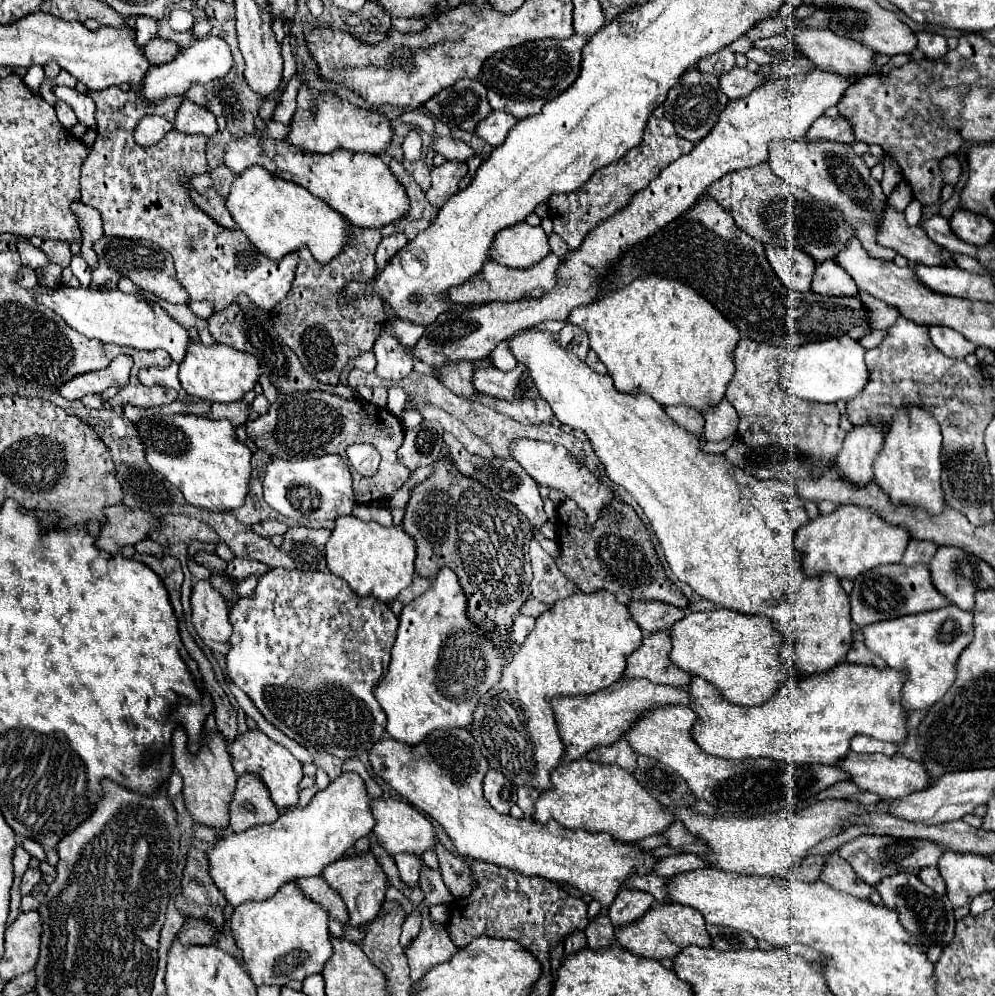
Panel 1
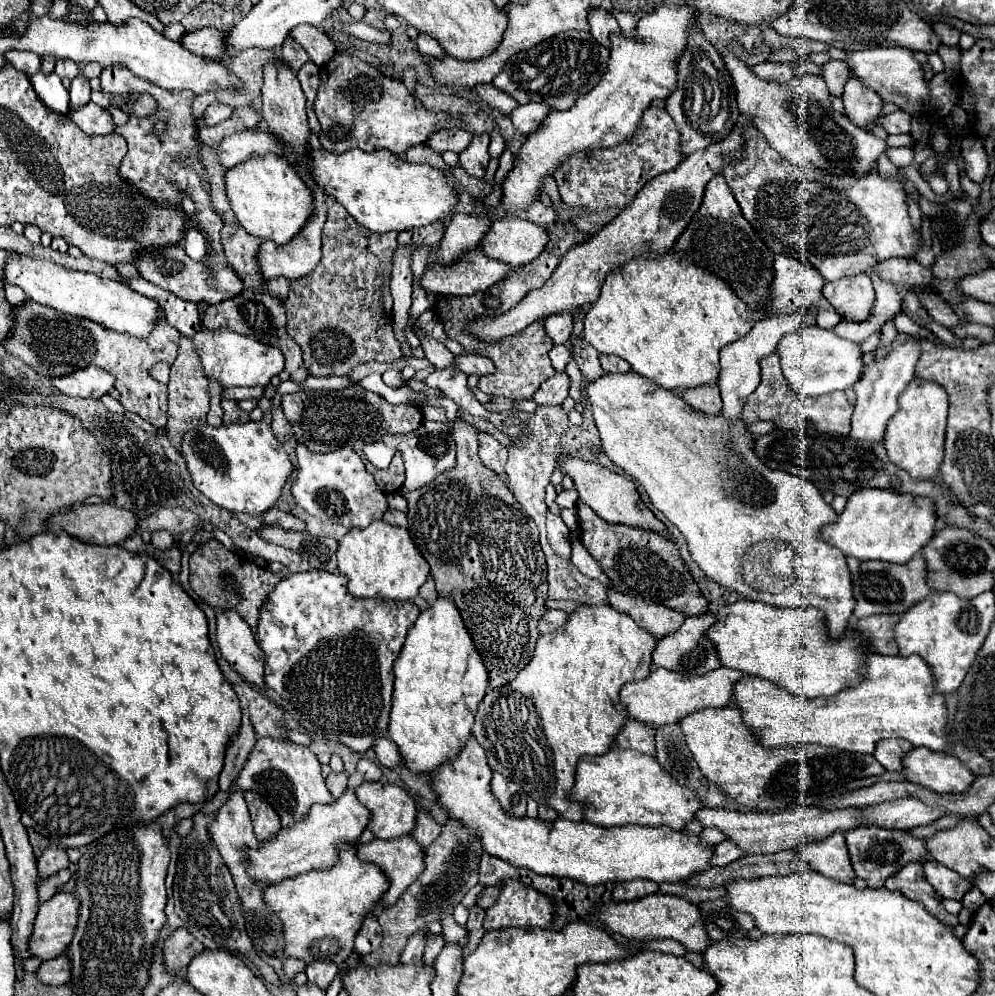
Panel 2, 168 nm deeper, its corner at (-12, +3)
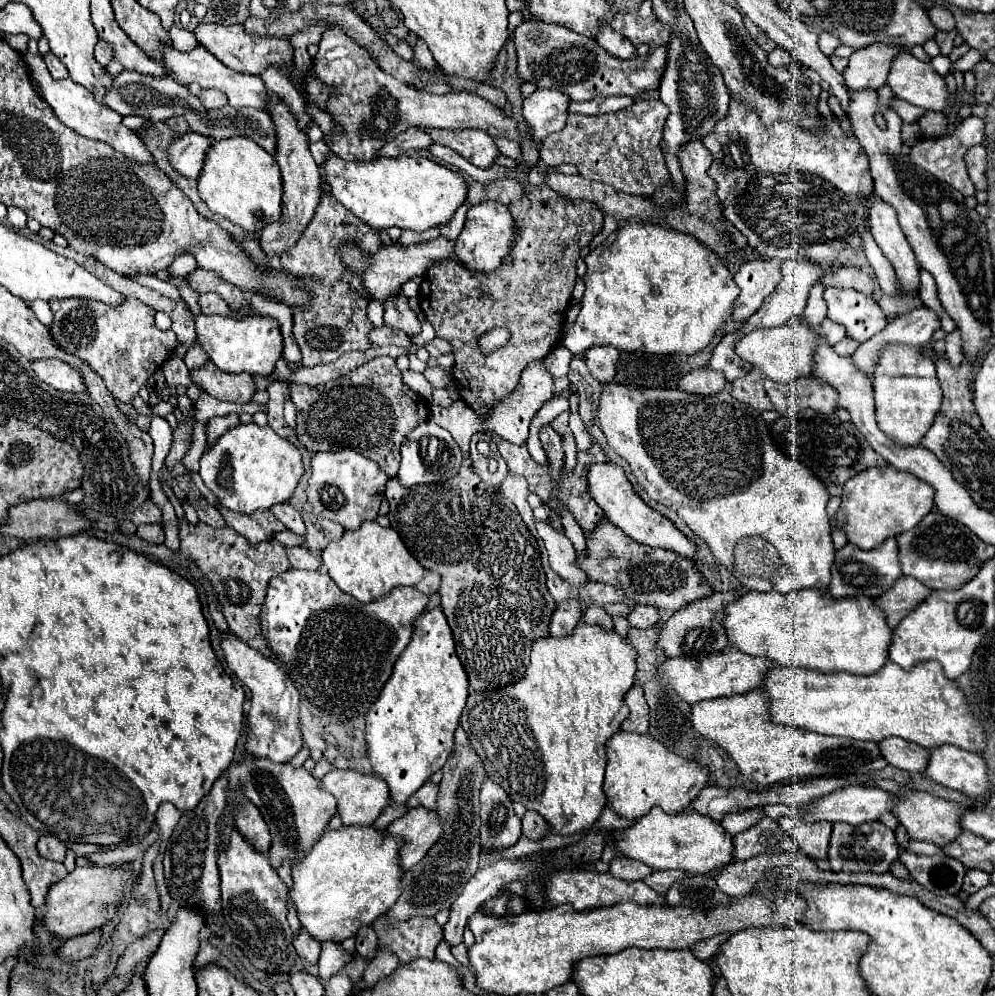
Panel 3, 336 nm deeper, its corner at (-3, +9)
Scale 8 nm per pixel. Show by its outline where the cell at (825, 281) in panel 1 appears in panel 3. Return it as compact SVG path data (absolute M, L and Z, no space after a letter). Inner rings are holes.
M825 290L825 302L829 306L827 316L847 330L847 336L857 342L867 342L887 326L887 318L879 304L855 290Z

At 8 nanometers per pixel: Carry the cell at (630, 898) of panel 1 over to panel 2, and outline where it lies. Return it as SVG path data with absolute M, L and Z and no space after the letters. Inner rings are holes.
M632 880L626 884L616 884L612 898L616 902L632 902L632 900L640 900L644 896L656 894L658 892L658 884L650 882L650 880Z

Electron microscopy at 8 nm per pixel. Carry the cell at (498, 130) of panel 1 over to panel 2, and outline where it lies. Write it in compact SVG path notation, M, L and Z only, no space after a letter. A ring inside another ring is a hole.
M526 104L526 106L518 106L514 112L510 112L510 120L514 124L514 128L528 136L530 132L534 132L534 128L540 126L542 118L548 114L550 110L546 108L546 104Z

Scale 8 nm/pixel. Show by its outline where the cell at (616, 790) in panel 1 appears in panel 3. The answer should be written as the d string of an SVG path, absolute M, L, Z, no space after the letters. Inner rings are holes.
M617 732L607 742L607 774L603 788L609 806L621 818L641 818L657 804L667 814L679 814L699 796L707 780L709 768L675 754L649 734Z

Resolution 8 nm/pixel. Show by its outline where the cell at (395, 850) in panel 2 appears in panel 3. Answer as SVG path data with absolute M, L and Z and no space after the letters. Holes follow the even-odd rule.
M417 806L387 828L387 834L405 840L401 848L403 870L409 870L417 862L421 862L429 852L429 848L441 838L443 826L441 818L437 816L439 816L437 810L427 810L425 806Z

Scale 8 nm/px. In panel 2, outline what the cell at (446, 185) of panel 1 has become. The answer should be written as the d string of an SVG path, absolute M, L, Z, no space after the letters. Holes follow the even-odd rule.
M474 134L474 140L470 142L470 146L460 152L460 166L466 170L468 176L474 178L482 178L488 166L488 142L490 136L488 134Z

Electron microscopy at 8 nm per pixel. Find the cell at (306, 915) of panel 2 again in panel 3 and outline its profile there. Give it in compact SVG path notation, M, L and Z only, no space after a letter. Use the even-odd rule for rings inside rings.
M343 826L341 830L327 830L313 846L313 852L293 868L293 890L289 892L287 902L297 906L301 926L319 942L343 942L345 938L355 936L361 926L371 926L373 920L385 914L403 892L405 872L399 862L401 846L401 838L391 838L385 830L375 826Z

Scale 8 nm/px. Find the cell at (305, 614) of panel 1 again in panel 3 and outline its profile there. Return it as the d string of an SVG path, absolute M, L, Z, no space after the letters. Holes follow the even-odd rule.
M287 570L269 580L261 624L271 650L289 668L293 682L313 704L339 720L363 716L379 698L397 658L413 636L413 622L425 614L429 596L397 586L389 596L361 604L325 574Z

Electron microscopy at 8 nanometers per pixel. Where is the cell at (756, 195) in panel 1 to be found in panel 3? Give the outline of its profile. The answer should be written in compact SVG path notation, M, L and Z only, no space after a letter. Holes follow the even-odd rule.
M731 96L727 116L715 124L713 132L703 138L703 144L713 156L707 174L717 184L717 198L723 216L747 236L749 246L755 252L777 260L785 260L791 254L803 254L833 270L833 260L845 246L861 248L861 230L865 224L861 218L863 198L873 190L873 180L865 150L861 150L861 144L853 134L847 134L841 128L839 118L823 118L821 124L825 132L819 134L815 130L805 130L795 120L763 124L757 112Z

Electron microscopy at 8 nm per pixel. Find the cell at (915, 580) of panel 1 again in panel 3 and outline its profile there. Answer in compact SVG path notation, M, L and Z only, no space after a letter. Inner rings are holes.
M887 538L879 546L871 550L861 550L855 544L847 542L841 550L835 552L835 562L831 566L831 584L829 594L833 598L847 598L847 596L881 596L885 590L889 590L895 580L901 576L901 564L897 558L897 542L895 538Z

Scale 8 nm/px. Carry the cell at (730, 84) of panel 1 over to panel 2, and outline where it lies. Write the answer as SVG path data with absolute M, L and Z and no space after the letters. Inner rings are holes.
M762 62L752 68L754 74L760 80L772 82L772 84L788 84L794 76L794 70L790 64L780 64L780 62Z

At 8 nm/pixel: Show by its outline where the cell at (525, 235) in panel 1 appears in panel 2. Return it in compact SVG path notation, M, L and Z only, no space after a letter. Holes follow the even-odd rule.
M504 216L490 226L490 232L480 246L490 258L524 266L544 252L548 246L548 232L544 226L530 220Z

